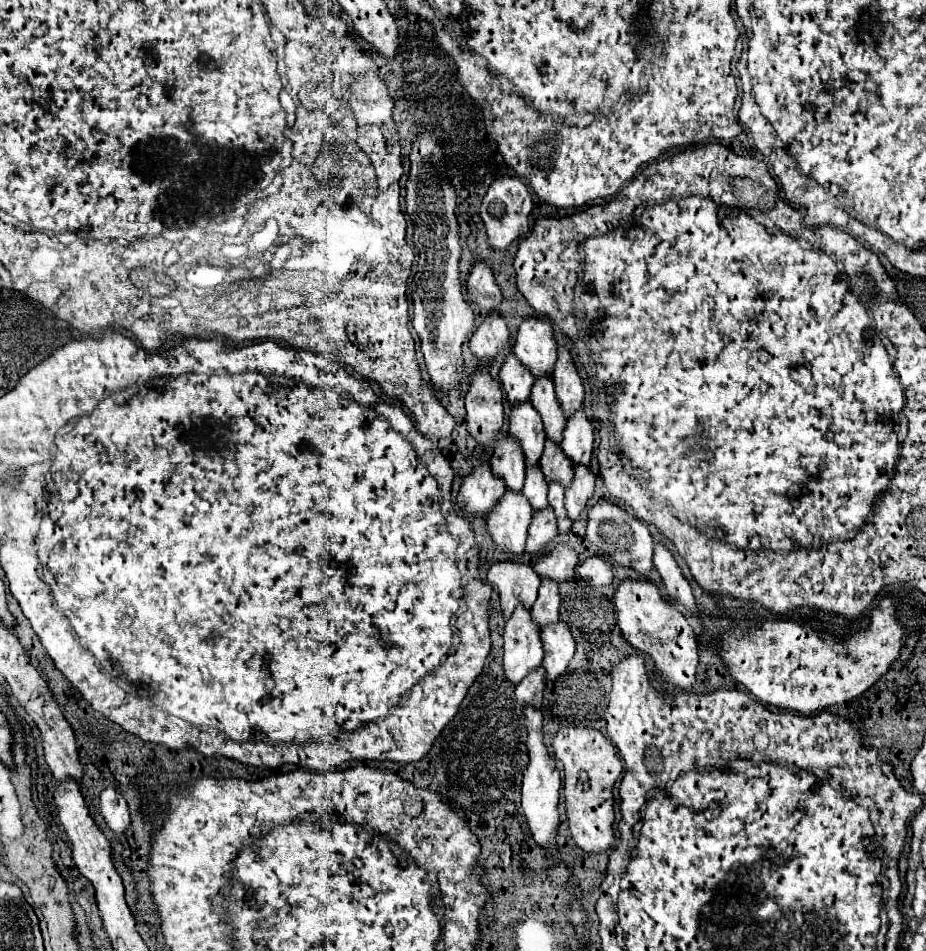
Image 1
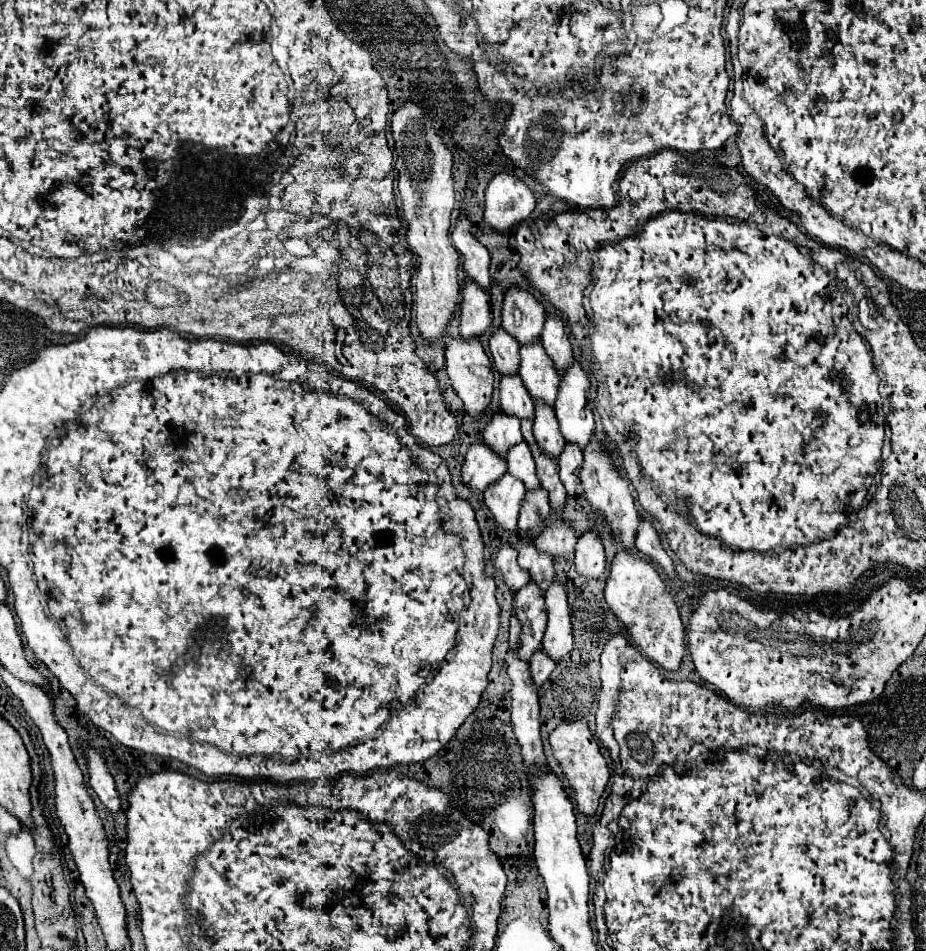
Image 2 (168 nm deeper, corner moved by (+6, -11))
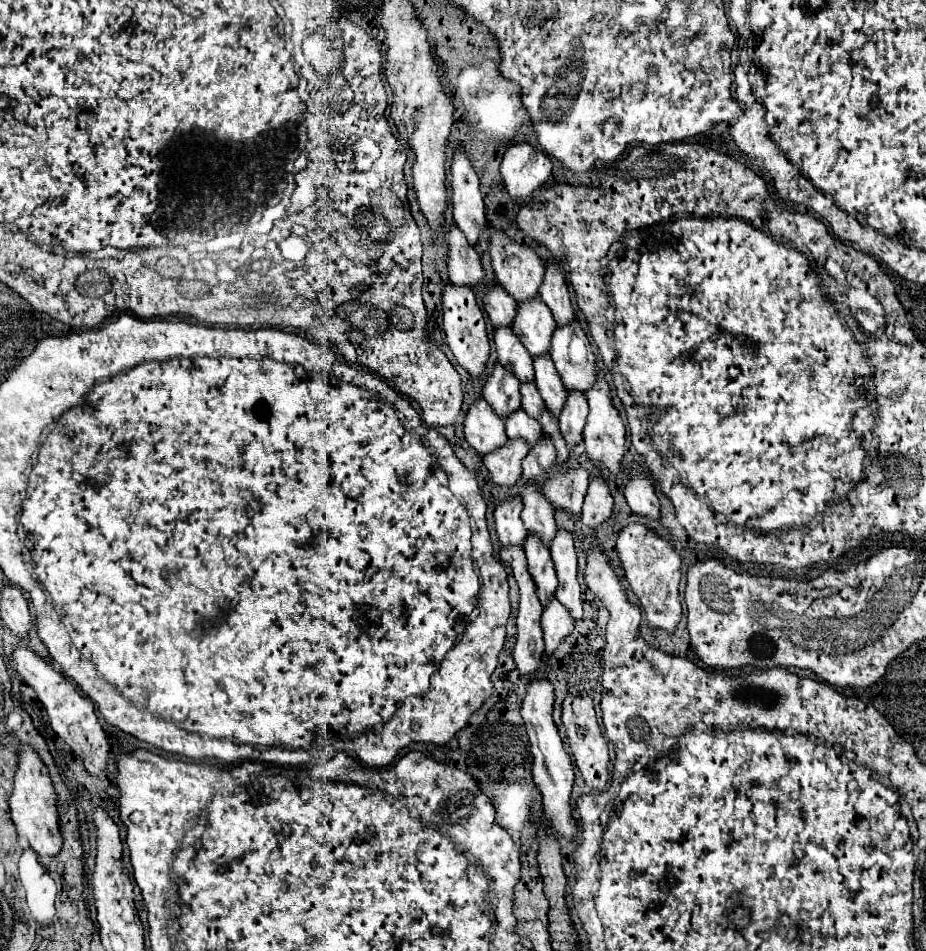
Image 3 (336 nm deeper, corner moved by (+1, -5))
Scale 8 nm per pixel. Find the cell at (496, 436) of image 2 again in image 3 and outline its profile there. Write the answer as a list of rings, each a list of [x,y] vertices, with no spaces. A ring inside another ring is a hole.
[[[495,365],[495,371],[487,377],[483,397],[501,419],[509,419],[521,409],[519,381],[509,371],[503,371],[503,367],[499,365]]]

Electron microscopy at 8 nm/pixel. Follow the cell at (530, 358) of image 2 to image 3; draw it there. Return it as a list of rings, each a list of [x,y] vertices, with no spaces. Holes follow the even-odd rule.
[[[541,299],[527,303],[527,307],[517,307],[513,331],[533,359],[551,351],[551,337],[555,327],[557,323],[551,311],[543,307]]]

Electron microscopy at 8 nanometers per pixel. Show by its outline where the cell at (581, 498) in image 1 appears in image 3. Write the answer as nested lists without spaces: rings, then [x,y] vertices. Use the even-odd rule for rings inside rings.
[[[569,395],[565,409],[559,417],[559,429],[561,435],[567,443],[569,449],[573,449],[575,445],[579,445],[583,441],[583,427],[585,427],[585,419],[587,419],[587,399],[579,399],[579,395]]]

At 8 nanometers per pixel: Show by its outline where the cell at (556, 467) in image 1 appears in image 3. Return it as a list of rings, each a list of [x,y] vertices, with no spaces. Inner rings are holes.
[[[535,359],[535,385],[543,397],[547,411],[559,419],[563,405],[567,401],[567,391],[561,383],[561,377],[551,359]]]

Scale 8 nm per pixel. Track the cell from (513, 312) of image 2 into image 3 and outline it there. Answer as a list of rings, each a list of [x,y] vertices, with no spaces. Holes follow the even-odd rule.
[[[495,233],[491,237],[491,263],[499,285],[517,303],[539,297],[545,267],[533,249]]]

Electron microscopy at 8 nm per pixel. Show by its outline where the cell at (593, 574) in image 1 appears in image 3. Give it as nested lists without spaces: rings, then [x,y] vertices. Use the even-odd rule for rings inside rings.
[[[601,475],[591,477],[589,491],[587,491],[587,497],[583,503],[581,523],[589,529],[595,529],[609,519],[611,511],[613,511],[613,497],[609,493],[607,481]]]

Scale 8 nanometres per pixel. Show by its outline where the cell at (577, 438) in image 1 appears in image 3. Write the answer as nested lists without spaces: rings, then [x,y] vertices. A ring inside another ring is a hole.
[[[579,323],[555,329],[551,341],[551,359],[561,375],[563,387],[569,393],[587,393],[595,385],[595,355]]]

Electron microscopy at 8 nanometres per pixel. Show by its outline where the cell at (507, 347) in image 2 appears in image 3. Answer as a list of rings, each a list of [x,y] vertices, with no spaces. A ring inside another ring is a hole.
[[[499,287],[491,289],[485,297],[485,309],[487,309],[487,315],[493,323],[495,329],[499,327],[513,327],[513,321],[515,321],[515,301]]]

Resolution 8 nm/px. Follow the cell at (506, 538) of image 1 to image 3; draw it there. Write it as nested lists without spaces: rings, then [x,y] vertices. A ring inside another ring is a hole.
[[[507,441],[503,451],[495,451],[495,455],[485,455],[483,463],[491,473],[491,481],[499,487],[513,487],[521,477],[521,461],[527,455],[527,447],[523,443]]]

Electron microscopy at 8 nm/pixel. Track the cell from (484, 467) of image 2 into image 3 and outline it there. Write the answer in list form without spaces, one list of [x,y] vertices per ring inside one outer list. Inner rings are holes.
[[[485,399],[471,405],[465,417],[465,439],[471,449],[479,455],[493,453],[507,443],[505,423],[497,415],[493,415],[491,407]]]

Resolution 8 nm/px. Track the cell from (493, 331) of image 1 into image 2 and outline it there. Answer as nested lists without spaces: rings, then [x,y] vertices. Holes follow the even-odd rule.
[[[470,277],[462,281],[462,301],[460,301],[460,335],[472,339],[482,335],[492,323],[490,293],[480,285],[474,285]]]

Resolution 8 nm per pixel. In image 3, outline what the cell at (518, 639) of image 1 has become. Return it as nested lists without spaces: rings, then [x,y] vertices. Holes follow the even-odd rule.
[[[535,535],[527,537],[527,547],[525,547],[527,563],[529,563],[529,573],[533,577],[533,583],[537,587],[537,597],[543,607],[549,605],[549,601],[555,597],[557,591],[557,575],[551,563],[551,555],[547,547],[535,539]]]

